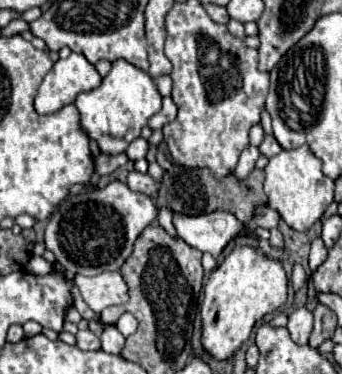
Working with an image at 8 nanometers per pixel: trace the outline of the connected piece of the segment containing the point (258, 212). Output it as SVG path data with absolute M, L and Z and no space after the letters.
M260 205L260 207L256 207L256 209L254 209L252 223L254 223L256 227L272 229L272 227L276 227L276 225L278 225L278 221L280 221L280 217L278 217L278 211L270 209L268 205Z

